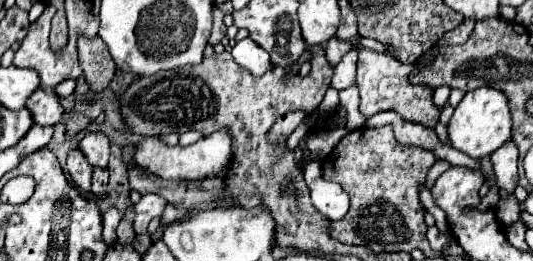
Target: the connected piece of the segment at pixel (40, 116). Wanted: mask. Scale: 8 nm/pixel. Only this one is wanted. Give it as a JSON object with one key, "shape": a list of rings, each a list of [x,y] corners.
{"shape":[[[37,89],[25,103],[25,109],[31,111],[35,125],[55,125],[63,117],[63,107],[59,97],[53,91]]]}

